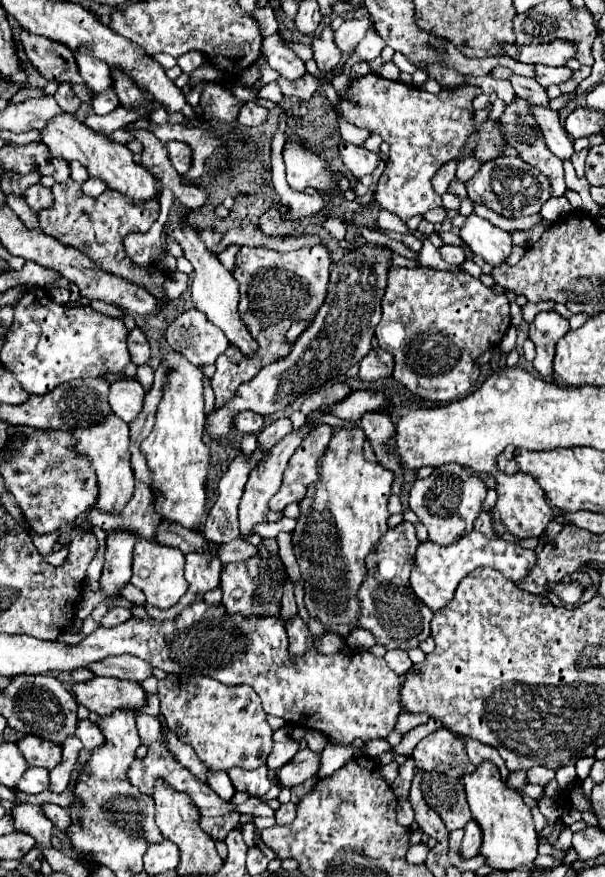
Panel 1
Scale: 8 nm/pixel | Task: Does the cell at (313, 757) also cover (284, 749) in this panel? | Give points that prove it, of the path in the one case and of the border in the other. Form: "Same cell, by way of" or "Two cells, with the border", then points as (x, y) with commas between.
Two cells, with the border (276, 771), (280, 770), (283, 766), (286, 766), (287, 762), (290, 762), (295, 757), (295, 754), (297, 754), (297, 752), (299, 752), (300, 750)

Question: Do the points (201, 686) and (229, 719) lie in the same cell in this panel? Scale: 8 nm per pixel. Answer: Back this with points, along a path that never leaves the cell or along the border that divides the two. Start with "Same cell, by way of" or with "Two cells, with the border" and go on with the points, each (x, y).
Same cell, by way of (211, 707)

